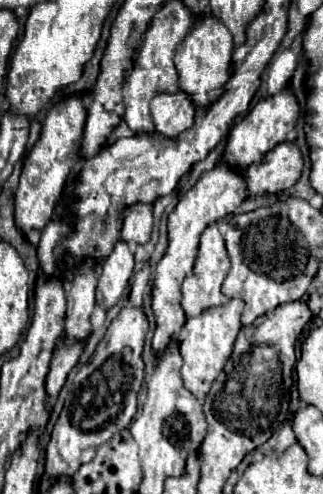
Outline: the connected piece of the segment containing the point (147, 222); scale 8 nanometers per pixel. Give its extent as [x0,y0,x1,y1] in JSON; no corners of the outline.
[122,204,152,244]

